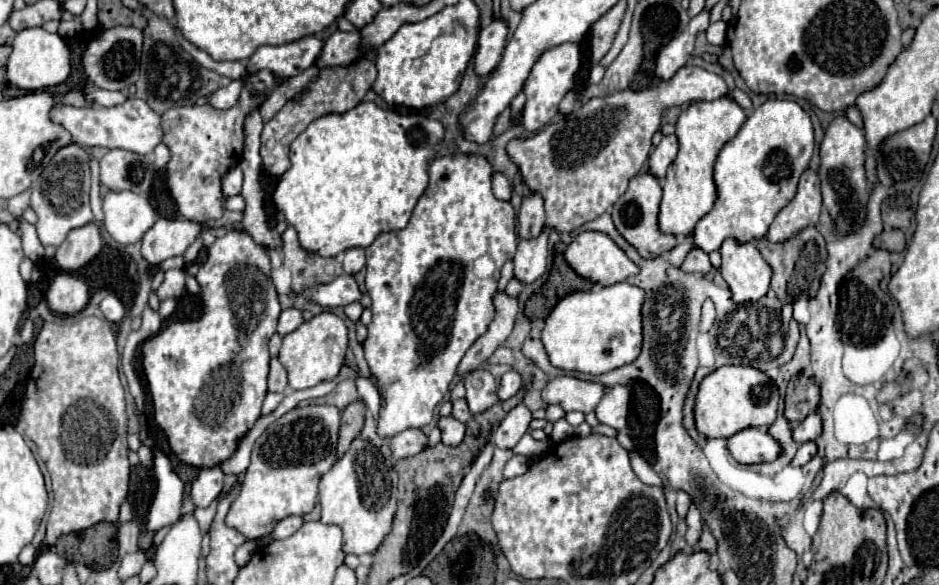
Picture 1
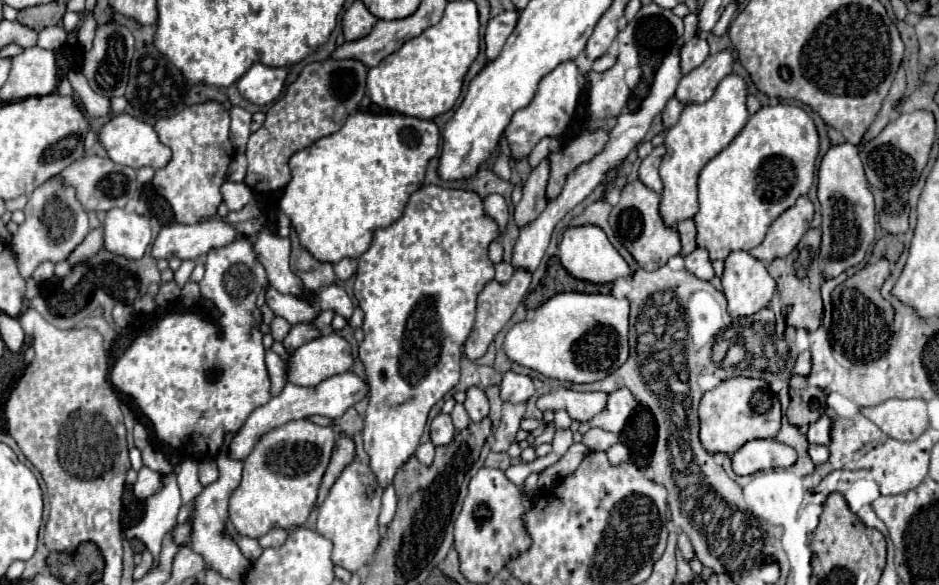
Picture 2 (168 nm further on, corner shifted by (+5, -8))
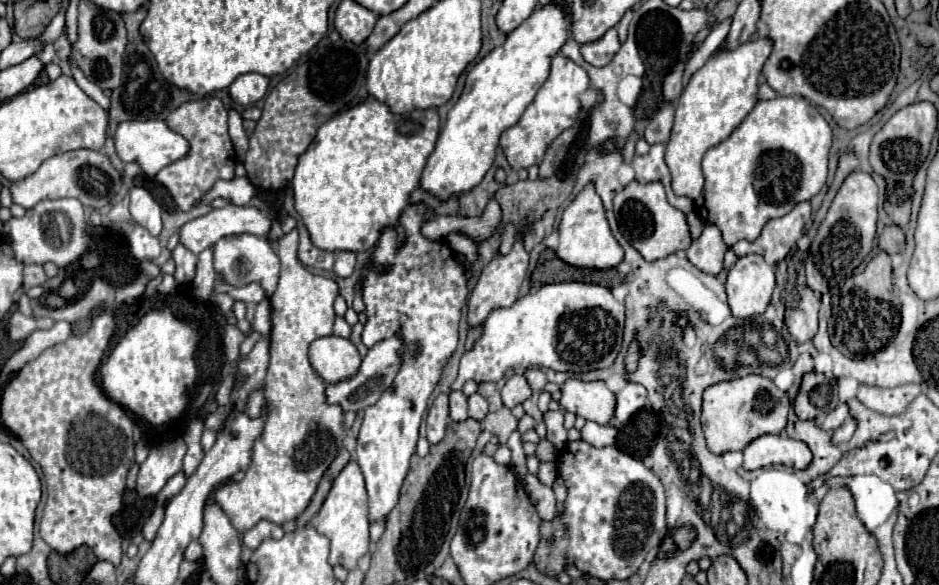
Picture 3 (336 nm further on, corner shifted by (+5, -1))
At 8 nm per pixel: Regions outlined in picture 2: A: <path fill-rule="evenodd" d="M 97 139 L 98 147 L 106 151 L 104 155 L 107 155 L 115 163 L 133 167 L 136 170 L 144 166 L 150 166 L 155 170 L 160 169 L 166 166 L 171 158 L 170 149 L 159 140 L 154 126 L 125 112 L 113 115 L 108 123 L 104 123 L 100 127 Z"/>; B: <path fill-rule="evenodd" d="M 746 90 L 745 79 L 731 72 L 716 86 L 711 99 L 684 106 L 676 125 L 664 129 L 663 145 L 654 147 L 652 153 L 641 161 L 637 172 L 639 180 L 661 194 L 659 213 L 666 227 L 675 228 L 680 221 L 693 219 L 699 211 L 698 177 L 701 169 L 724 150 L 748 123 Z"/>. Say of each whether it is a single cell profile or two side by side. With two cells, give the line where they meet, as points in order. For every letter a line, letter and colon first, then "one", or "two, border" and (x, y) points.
A: one
B: two, border (663, 143), (665, 153), (658, 167), (662, 183), (661, 193)

